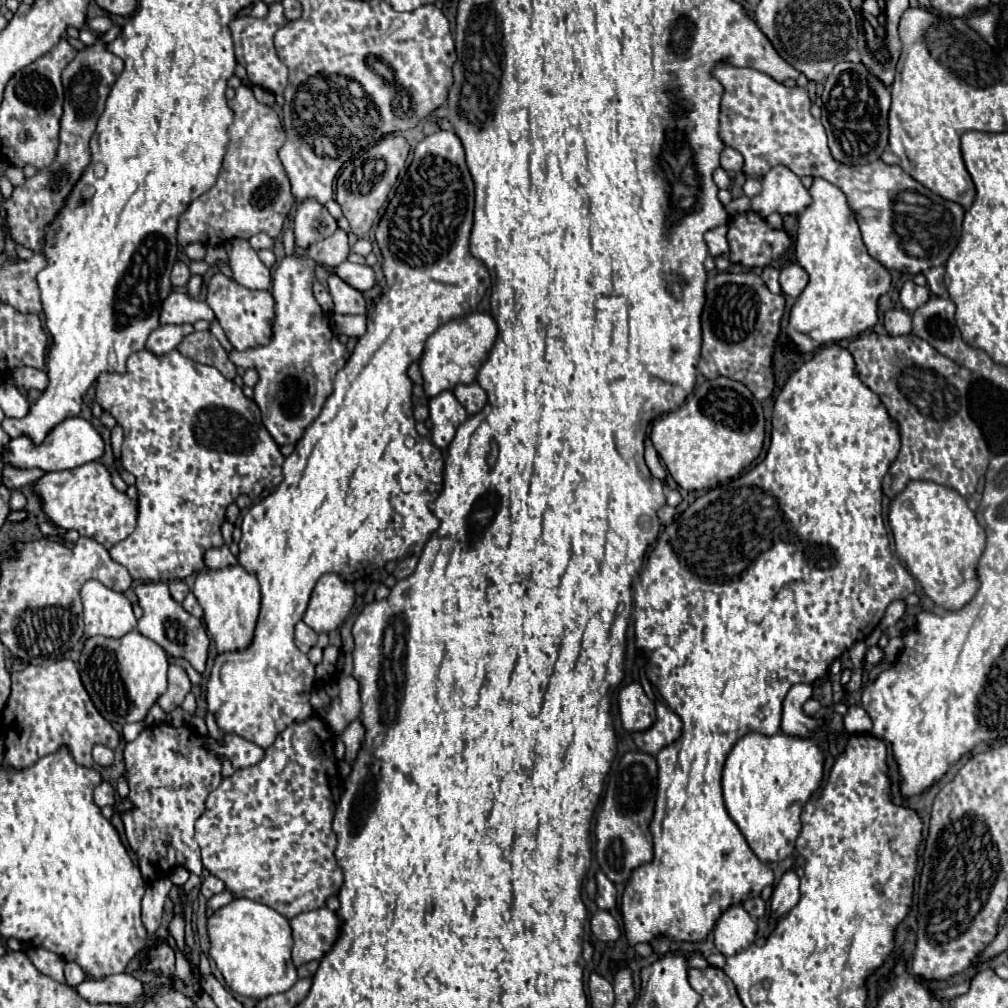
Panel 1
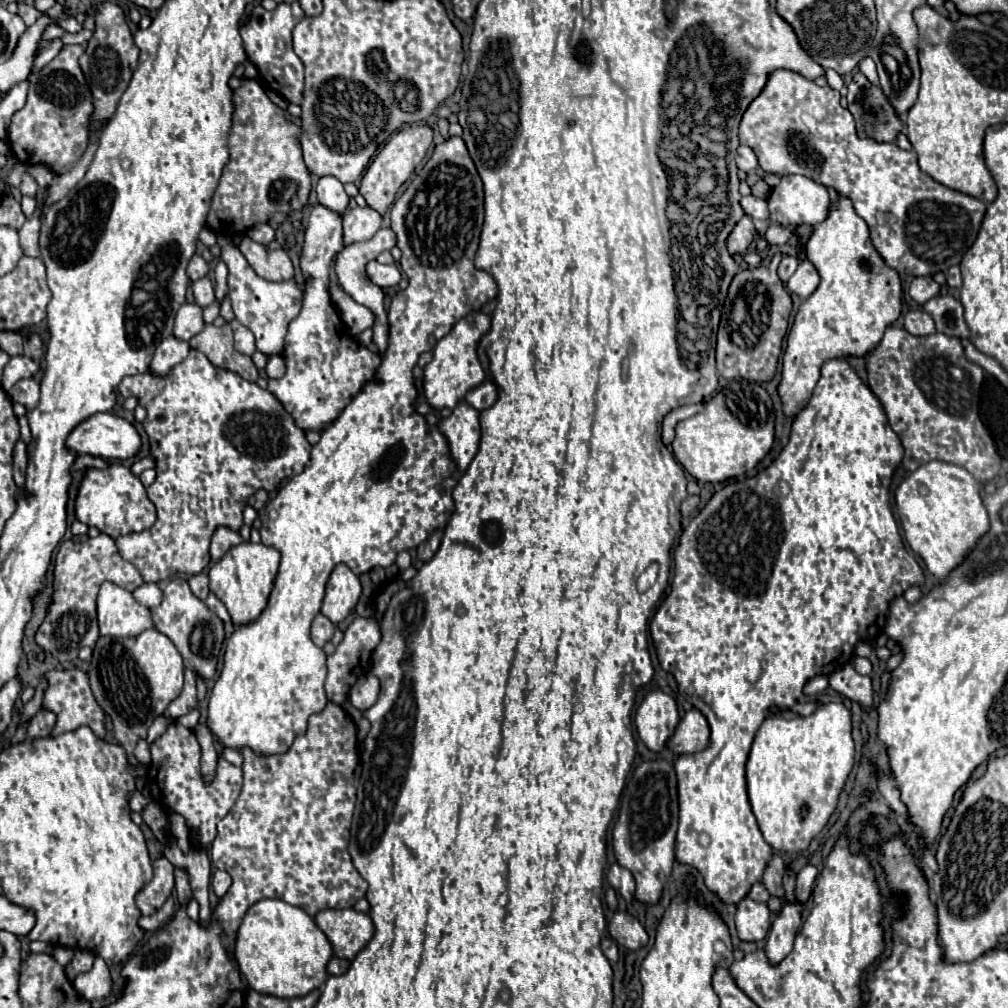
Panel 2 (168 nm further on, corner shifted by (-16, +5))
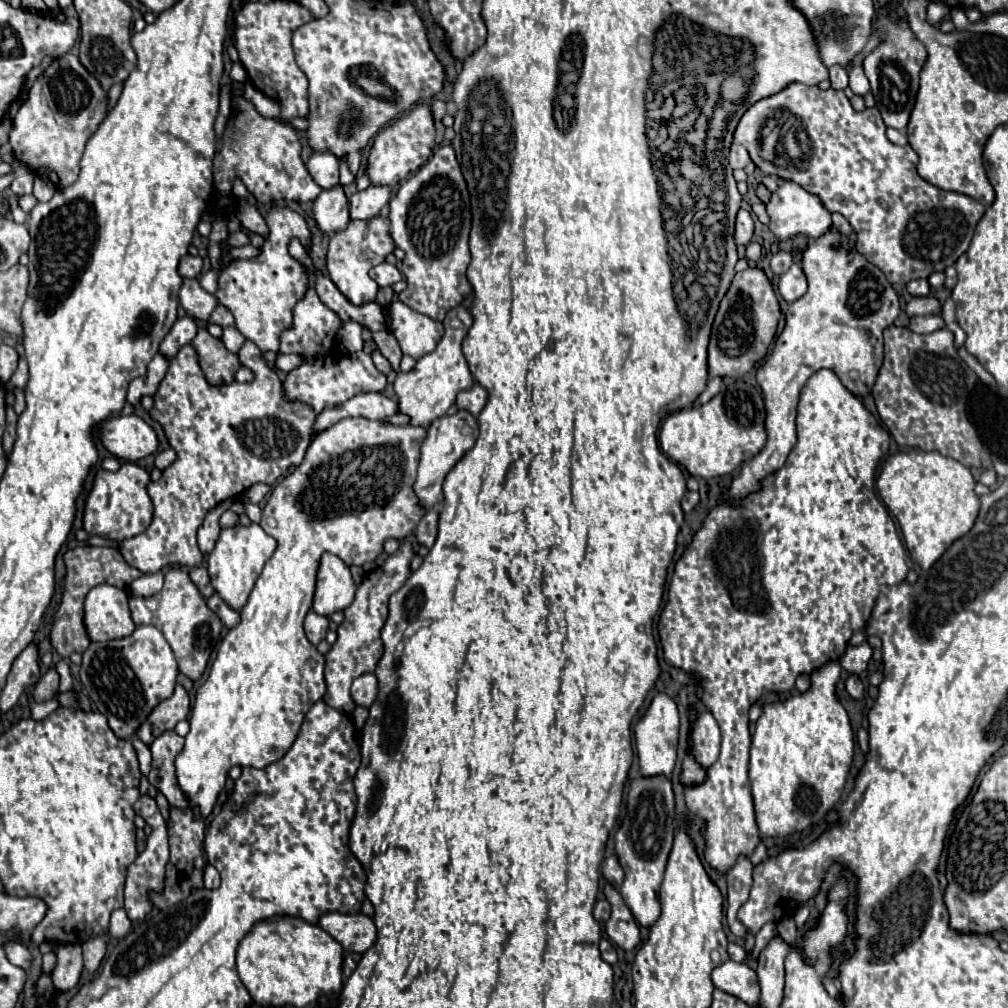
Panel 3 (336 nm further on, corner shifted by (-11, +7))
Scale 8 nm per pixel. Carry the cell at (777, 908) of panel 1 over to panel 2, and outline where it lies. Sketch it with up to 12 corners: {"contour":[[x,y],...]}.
{"contour":[[784,904],[772,922],[766,954],[778,964],[792,950],[804,904]]}

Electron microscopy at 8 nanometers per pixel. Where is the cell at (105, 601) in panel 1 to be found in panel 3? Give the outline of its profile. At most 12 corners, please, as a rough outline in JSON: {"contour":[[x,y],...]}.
{"contour":[[109,584],[85,598],[83,624],[91,642],[135,630],[129,596]]}

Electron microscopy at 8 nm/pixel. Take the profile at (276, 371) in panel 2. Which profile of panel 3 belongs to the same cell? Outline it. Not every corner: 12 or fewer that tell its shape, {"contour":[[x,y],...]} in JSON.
{"contour":[[279,354],[277,368],[291,372],[301,366],[301,354]]}

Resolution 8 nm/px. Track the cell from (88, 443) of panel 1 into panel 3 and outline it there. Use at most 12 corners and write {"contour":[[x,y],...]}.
{"contour":[[139,416],[99,424],[103,446],[137,462],[159,448],[155,430]]}

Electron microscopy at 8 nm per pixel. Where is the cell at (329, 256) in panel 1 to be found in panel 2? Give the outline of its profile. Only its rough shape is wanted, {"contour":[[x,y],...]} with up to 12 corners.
{"contour":[[352,208],[342,218],[344,246],[380,230],[372,208]]}

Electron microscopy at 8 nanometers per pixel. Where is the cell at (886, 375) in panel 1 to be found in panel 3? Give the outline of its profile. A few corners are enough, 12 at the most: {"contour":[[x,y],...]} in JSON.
{"contour":[[885,330],[873,398],[899,446],[981,464],[953,332]]}

